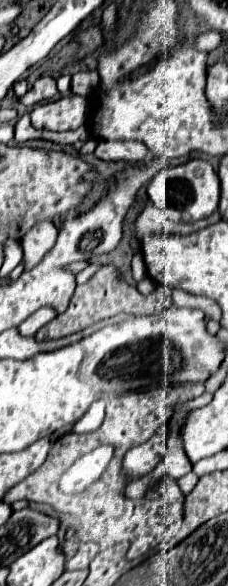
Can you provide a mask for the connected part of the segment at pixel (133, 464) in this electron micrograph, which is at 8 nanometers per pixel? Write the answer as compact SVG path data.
M161 425L159 433L155 433L149 441L131 447L125 455L123 455L123 475L125 477L143 477L145 473L151 473L151 469L155 469L155 465L163 459L165 453L165 443L167 437L171 435L171 425Z

